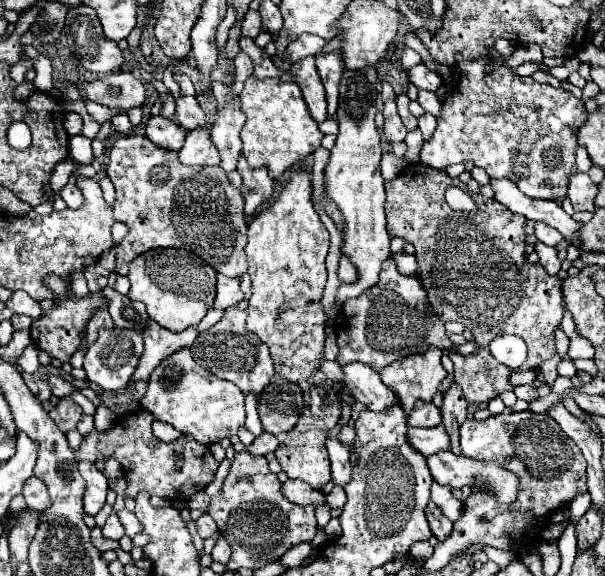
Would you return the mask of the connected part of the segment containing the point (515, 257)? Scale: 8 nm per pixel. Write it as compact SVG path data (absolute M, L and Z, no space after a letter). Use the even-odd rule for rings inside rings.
M423 163L407 165L393 181L385 183L387 201L385 201L385 213L387 213L387 231L389 235L399 235L405 241L409 241L415 247L415 257L419 261L419 279L429 295L429 301L435 309L435 313L443 321L461 321L467 329L471 329L475 341L479 343L477 351L471 355L449 355L449 359L455 365L455 383L463 389L463 395L469 403L481 403L491 401L503 391L511 391L509 375L513 373L507 365L497 363L497 359L489 351L491 339L497 335L517 335L521 337L527 347L529 355L527 361L519 367L525 369L537 369L543 361L553 357L557 353L555 349L555 335L553 331L563 319L565 303L563 303L563 291L561 291L561 279L550 276L542 265L527 263L525 255L525 221L519 215L513 215L507 207L501 207L495 199L483 197L483 195L471 195L473 201L479 205L479 213L473 215L461 215L449 209L445 201L445 189L449 185L463 185L459 179L451 179L445 170L433 169Z

